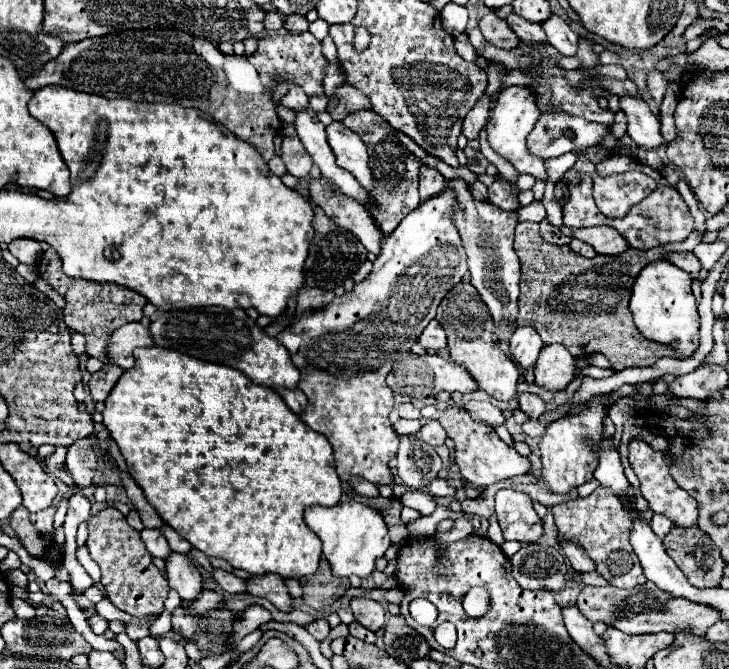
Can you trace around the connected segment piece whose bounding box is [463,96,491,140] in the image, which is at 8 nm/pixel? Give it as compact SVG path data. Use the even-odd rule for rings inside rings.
M483 96L483 98L473 106L473 110L469 112L469 116L465 118L465 122L463 122L463 134L465 134L469 140L477 138L479 132L481 132L481 128L485 126L487 116L489 116L489 106L491 106L491 98L489 98L489 96Z

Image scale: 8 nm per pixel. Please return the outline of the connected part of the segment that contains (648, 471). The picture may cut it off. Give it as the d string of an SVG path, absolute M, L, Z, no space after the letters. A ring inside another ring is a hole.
M631 438L629 442L629 462L641 482L641 494L645 496L645 500L649 502L649 508L653 512L665 514L675 526L695 526L697 524L697 504L695 498L691 498L683 488L679 488L679 484L675 484L673 476L669 474L669 468L673 464L673 460L667 456L667 452L663 450L655 450L651 444L647 444L645 440Z

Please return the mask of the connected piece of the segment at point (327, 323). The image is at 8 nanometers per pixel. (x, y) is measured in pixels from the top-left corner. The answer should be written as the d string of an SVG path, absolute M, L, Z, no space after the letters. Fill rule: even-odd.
M443 188L443 192L431 200L423 200L385 238L381 254L373 262L371 274L363 282L355 284L351 292L345 292L347 296L353 296L349 298L351 304L339 306L337 310L333 298L329 306L315 312L305 312L299 321L290 324L277 336L278 340L283 338L281 342L289 350L293 364L301 368L299 388L309 400L307 408L301 412L301 420L331 442L335 468L343 482L349 482L351 478L365 478L381 486L391 486L395 482L389 460L399 448L399 436L389 422L389 412L393 410L393 392L385 384L385 378L391 372L397 354L411 350L425 326L435 318L435 310L443 296L447 296L447 292L459 284L467 272L467 254L459 230L451 220L453 206L455 192L451 188Z

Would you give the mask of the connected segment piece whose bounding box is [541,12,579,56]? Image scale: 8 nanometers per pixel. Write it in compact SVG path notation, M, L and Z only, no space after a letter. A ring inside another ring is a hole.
M553 12L553 16L547 18L547 24L541 24L547 40L563 54L563 56L573 56L577 50L577 40L579 36L571 30L569 22L565 18L561 18L559 14Z

